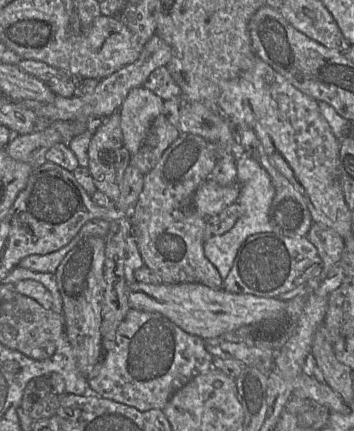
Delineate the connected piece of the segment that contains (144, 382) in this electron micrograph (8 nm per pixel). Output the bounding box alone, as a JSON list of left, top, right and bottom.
[87,308,212,411]

